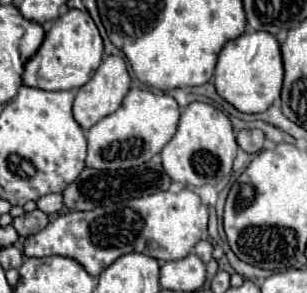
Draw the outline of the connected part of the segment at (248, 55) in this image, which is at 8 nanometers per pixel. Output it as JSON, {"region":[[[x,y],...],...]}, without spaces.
{"region":[[[267,31],[245,33],[229,41],[219,53],[215,67],[215,89],[219,97],[241,113],[259,113],[279,99],[283,85],[283,61],[277,39]]]}

